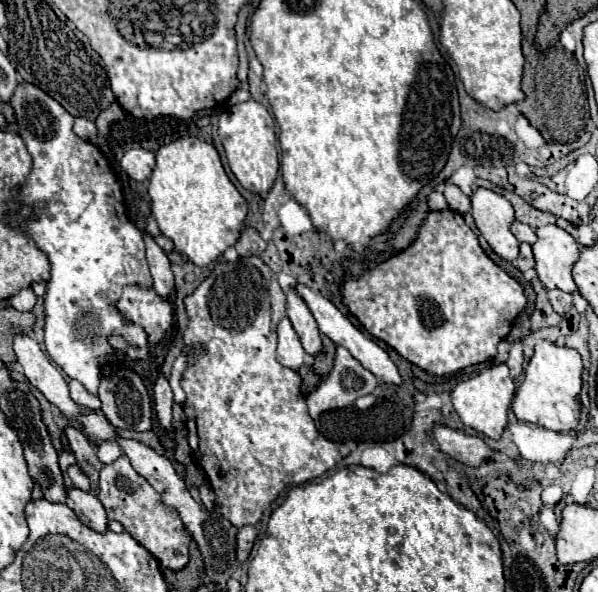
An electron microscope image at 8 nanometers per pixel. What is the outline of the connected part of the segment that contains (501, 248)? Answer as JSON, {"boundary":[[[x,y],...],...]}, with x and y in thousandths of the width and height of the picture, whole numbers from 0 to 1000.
{"boundary":[[[796,319],[789,329],[786,360],[823,424],[846,441],[860,441],[866,434],[870,410],[853,394],[853,380],[860,373],[860,353],[853,340],[819,319]]]}

